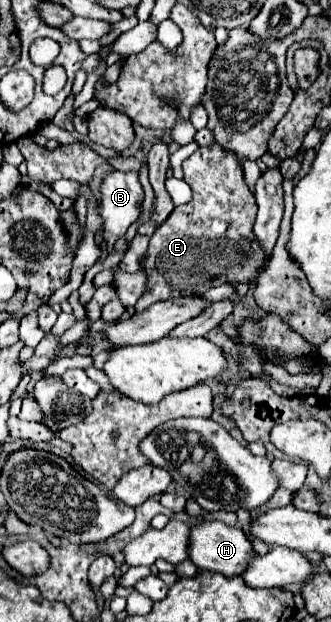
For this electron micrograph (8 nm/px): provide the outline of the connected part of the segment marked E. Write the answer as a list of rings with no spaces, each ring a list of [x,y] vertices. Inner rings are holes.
[[[220,144],[200,146],[192,156],[188,156],[182,162],[182,170],[184,170],[186,184],[192,188],[192,200],[186,206],[174,208],[150,238],[150,246],[148,246],[150,258],[144,266],[150,284],[150,294],[144,294],[138,300],[138,304],[134,306],[136,313],[144,312],[156,300],[160,302],[160,300],[186,296],[186,294],[204,294],[228,282],[250,284],[260,276],[260,272],[270,262],[270,254],[266,254],[260,240],[254,236],[254,220],[256,220],[258,204],[252,190],[246,184],[244,170],[238,156],[222,148]]]

